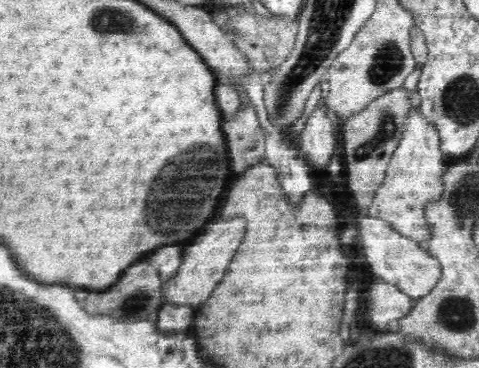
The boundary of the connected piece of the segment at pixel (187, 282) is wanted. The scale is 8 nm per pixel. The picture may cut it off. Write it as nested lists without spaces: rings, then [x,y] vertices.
[[[234,216],[226,220],[218,220],[208,224],[206,232],[202,236],[198,236],[192,244],[188,244],[188,248],[183,248],[183,259],[178,272],[168,281],[163,281],[163,298],[164,302],[174,304],[187,304],[197,308],[201,305],[215,289],[219,286],[222,276],[226,274],[226,268],[232,260],[232,256],[236,254],[238,244],[242,242],[242,238],[246,236],[244,230],[248,226],[248,220],[242,217]]]

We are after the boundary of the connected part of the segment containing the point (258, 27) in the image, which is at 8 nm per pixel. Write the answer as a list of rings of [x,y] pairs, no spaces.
[[[256,13],[233,19],[233,26],[244,34],[245,38],[239,43],[239,46],[247,54],[248,60],[251,60],[252,68],[256,69],[256,73],[266,77],[275,71],[292,53],[299,30],[296,16],[292,18],[281,15],[268,17]]]

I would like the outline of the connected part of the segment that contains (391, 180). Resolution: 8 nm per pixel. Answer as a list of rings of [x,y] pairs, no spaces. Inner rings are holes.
[[[411,108],[410,118],[406,120],[406,130],[400,139],[399,147],[391,156],[391,162],[387,166],[384,182],[376,191],[372,204],[366,213],[370,217],[376,217],[392,225],[402,236],[416,242],[420,240],[432,240],[432,225],[426,219],[426,208],[434,202],[443,199],[443,176],[448,168],[448,159],[440,151],[440,139],[438,132],[429,126],[428,119],[424,119],[420,109]]]

